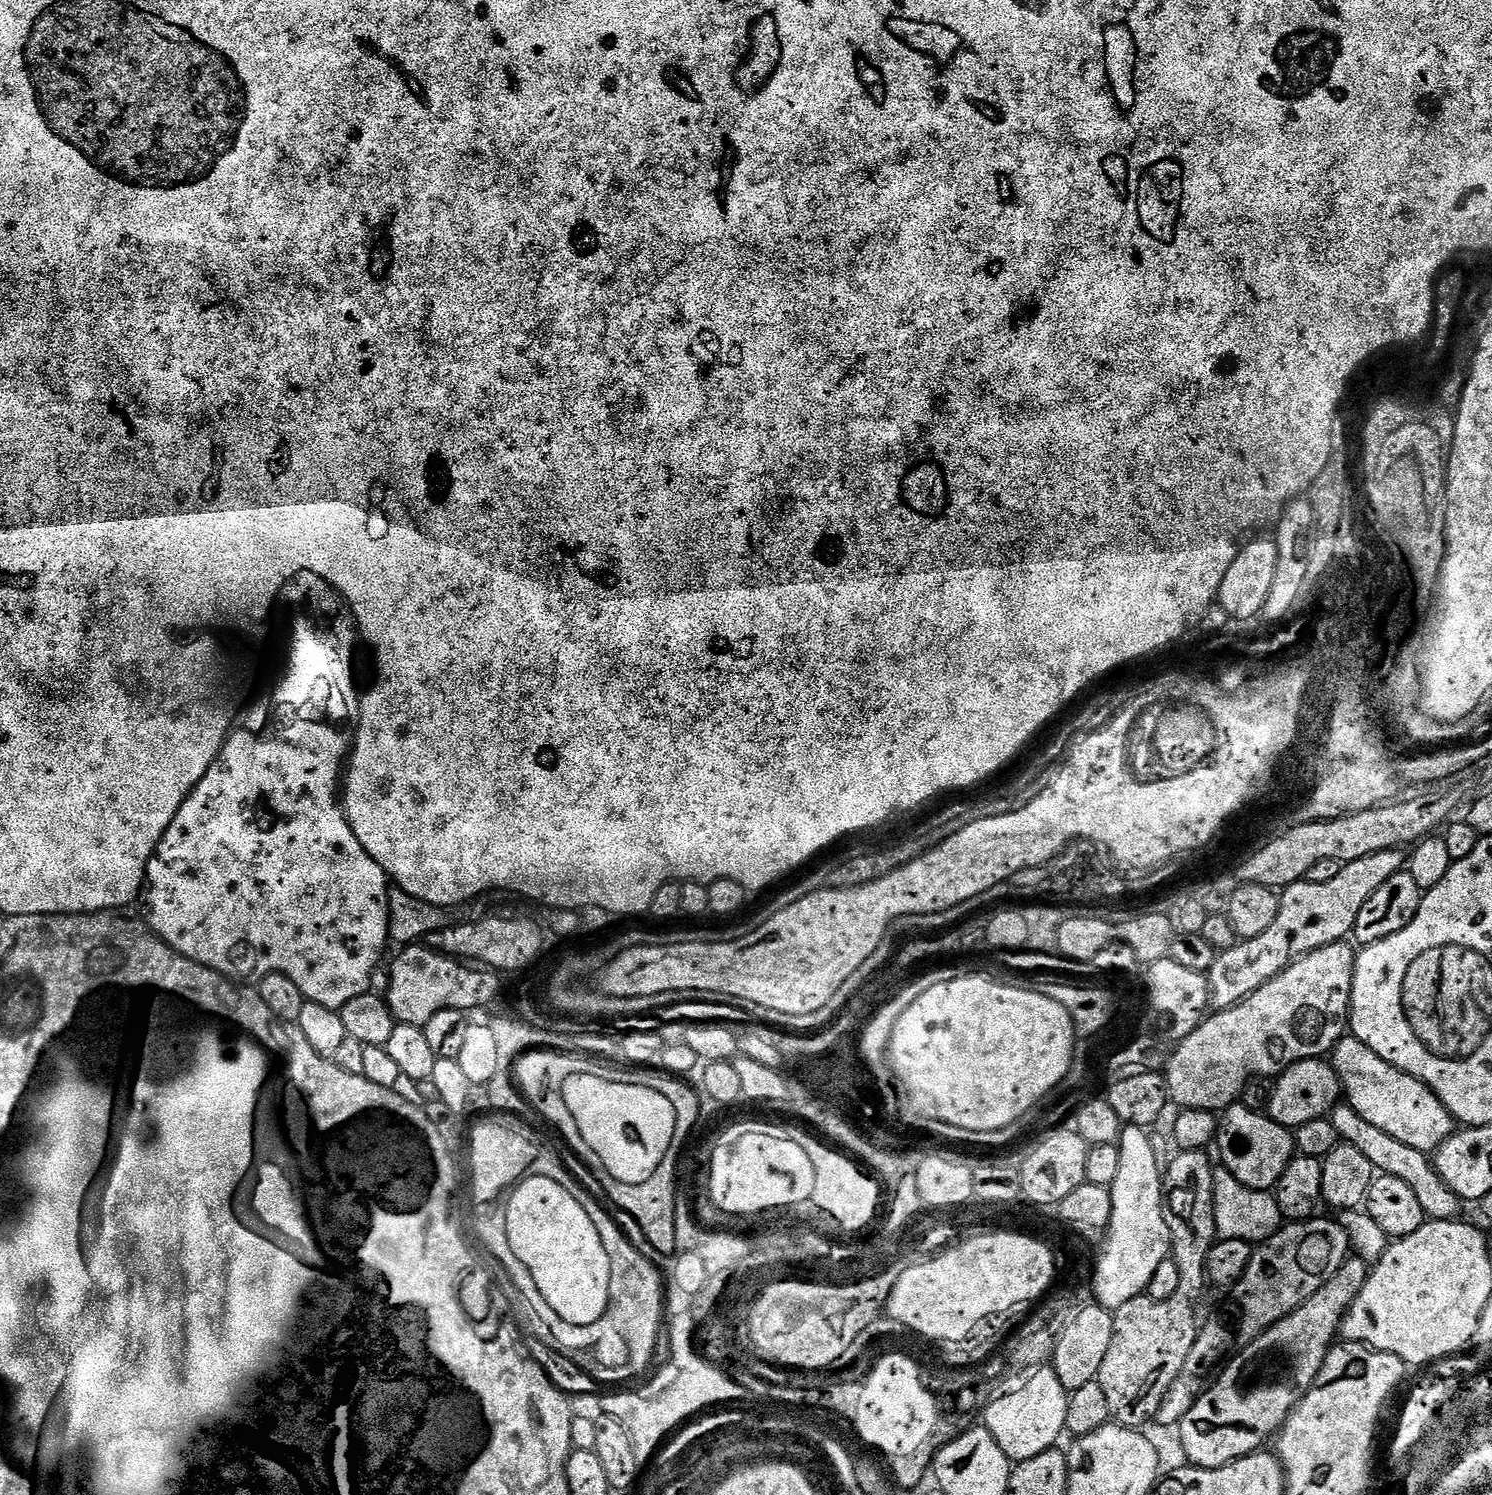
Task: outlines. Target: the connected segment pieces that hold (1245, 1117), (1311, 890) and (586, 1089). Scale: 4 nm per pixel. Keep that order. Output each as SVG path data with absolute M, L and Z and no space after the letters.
M1233 1106L1223 1113L1218 1124L1214 1148L1220 1151L1223 1167L1247 1188L1275 1189L1286 1166L1294 1159L1294 1136L1289 1129L1275 1124L1267 1115L1247 1112L1241 1106Z
M1391 848L1366 854L1366 858L1343 865L1330 882L1310 882L1305 878L1283 889L1278 918L1274 918L1274 923L1264 933L1258 934L1258 938L1240 940L1217 955L1214 966L1206 974L1211 1007L1216 1010L1233 1008L1254 994L1254 990L1270 982L1270 978L1289 968L1294 960L1302 959L1307 952L1339 944L1351 937L1358 910L1362 910L1366 898L1370 898L1378 886L1394 878L1394 874L1401 872L1405 864L1405 853Z
M574 1074L562 1086L561 1098L564 1100L565 1113L572 1115L576 1123L575 1131L582 1137L585 1146L598 1157L600 1167L606 1169L618 1182L646 1182L646 1178L650 1178L650 1174L658 1169L658 1164L665 1160L671 1138L674 1137L675 1114L674 1106L670 1106L662 1094L646 1086L626 1086L602 1078L590 1078L590 1074Z

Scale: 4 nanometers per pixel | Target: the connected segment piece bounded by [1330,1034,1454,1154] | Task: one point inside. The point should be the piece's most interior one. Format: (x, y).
(1399, 1105)

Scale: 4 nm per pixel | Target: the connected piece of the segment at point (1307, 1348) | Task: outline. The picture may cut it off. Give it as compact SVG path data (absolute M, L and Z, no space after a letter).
M1349 1258L1345 1260L1339 1268L1333 1271L1332 1275L1325 1280L1319 1290L1317 1290L1301 1308L1296 1308L1288 1313L1288 1316L1279 1320L1277 1324L1271 1324L1267 1330L1254 1337L1253 1340L1239 1349L1241 1352L1221 1370L1220 1377L1218 1377L1208 1389L1205 1387L1203 1391L1199 1393L1196 1400L1193 1401L1190 1406L1189 1412L1185 1414L1178 1423L1180 1444L1184 1447L1185 1454L1188 1455L1187 1463L1189 1465L1197 1468L1225 1468L1226 1465L1233 1464L1235 1460L1240 1460L1244 1456L1251 1456L1257 1450L1263 1449L1260 1447L1262 1447L1268 1439L1269 1443L1269 1441L1279 1433L1280 1429L1284 1427L1285 1421L1288 1420L1288 1415L1290 1415L1293 1408L1296 1407L1296 1403L1304 1397L1304 1393L1307 1392L1308 1389L1312 1387L1312 1383L1316 1381L1318 1370L1322 1368L1322 1362L1326 1358L1329 1348L1333 1347L1334 1339L1332 1340L1332 1334L1334 1336L1337 1333L1344 1313L1347 1311L1349 1305L1352 1304L1354 1298L1360 1293L1361 1286L1364 1284L1364 1279L1368 1276L1369 1271L1369 1265L1359 1258Z

